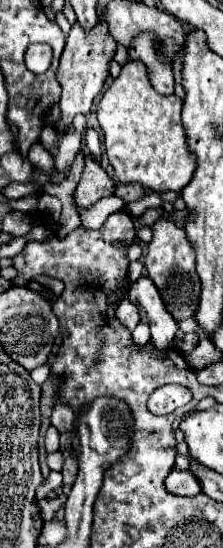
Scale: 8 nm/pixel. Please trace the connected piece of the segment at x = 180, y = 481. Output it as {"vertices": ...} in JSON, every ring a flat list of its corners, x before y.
{"vertices":[[173,469,165,479,165,487,173,495,183,495,183,497,193,497,201,493,201,483,197,483,197,477,191,471]]}

